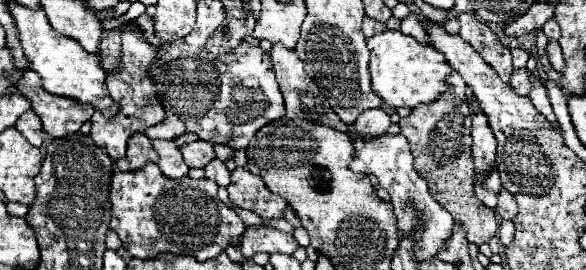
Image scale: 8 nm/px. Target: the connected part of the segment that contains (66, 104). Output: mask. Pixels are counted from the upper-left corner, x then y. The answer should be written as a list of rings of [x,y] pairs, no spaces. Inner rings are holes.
[[[33,78],[19,80],[17,90],[31,100],[33,110],[41,116],[43,130],[53,138],[65,138],[79,132],[79,128],[89,122],[95,112],[93,106],[73,102],[71,98],[51,96],[47,90],[41,88],[39,80]]]

